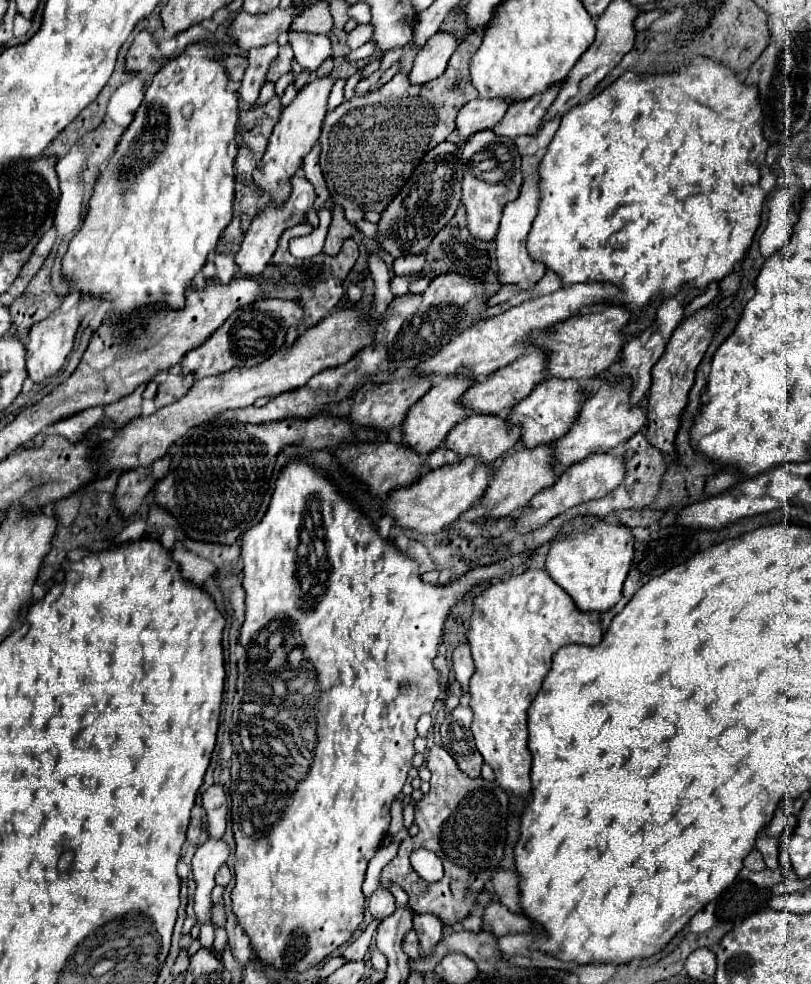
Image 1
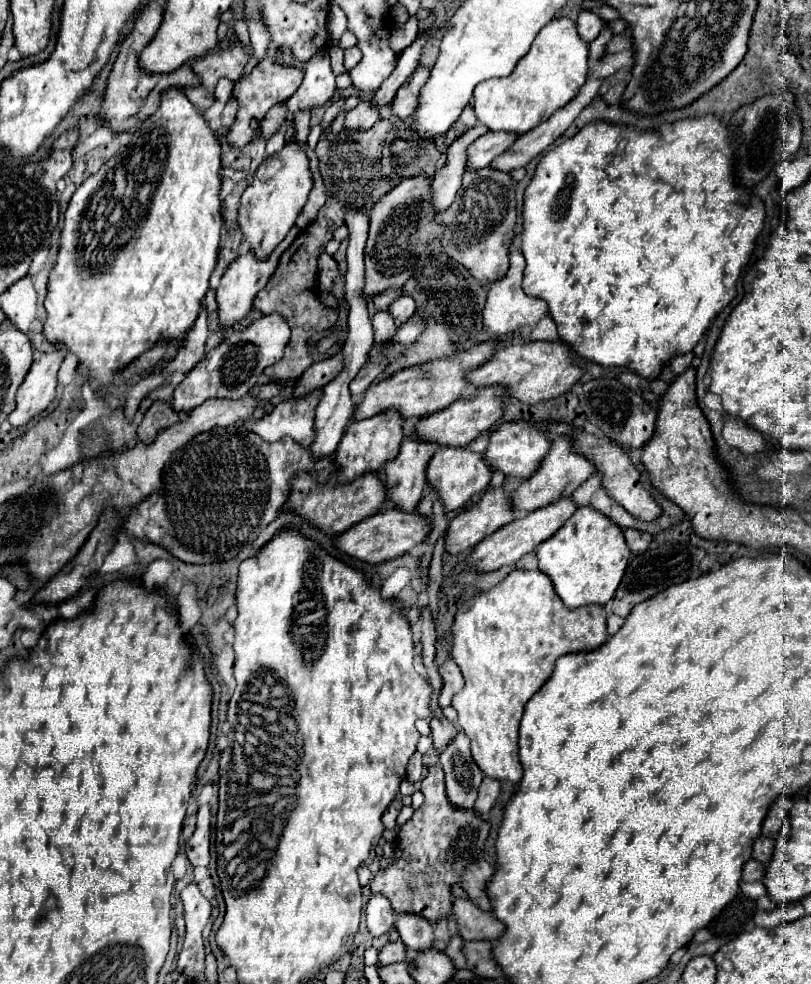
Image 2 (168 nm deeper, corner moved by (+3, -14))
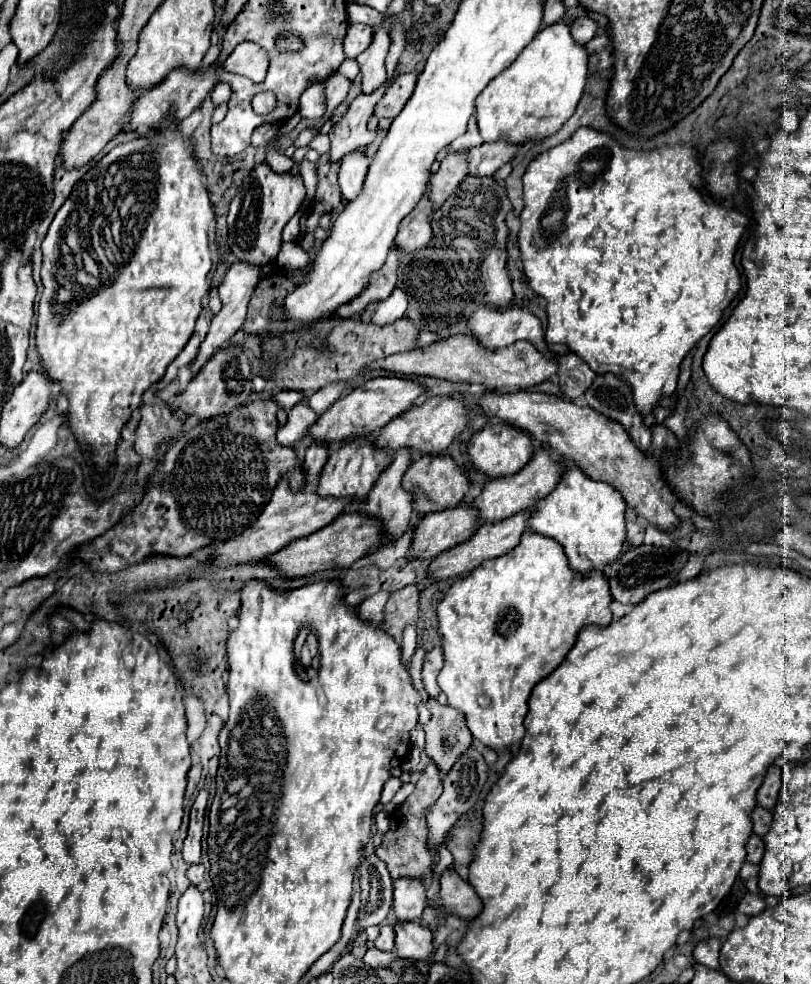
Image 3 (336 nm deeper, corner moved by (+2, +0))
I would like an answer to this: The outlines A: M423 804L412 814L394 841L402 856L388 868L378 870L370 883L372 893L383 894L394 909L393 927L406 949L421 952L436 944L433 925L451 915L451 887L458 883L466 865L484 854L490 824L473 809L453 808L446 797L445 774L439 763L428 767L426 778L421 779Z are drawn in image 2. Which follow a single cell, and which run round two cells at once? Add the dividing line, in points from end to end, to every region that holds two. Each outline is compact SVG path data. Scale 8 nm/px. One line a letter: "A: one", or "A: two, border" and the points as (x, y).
A: two, border (395, 915), (402, 912), (413, 912), (423, 915), (433, 922)

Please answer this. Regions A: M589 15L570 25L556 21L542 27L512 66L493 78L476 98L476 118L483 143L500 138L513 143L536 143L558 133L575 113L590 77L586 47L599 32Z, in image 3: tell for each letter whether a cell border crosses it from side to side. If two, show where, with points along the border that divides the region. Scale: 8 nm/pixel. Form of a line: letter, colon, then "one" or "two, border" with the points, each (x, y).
A: two, border (570, 25), (572, 37), (585, 45)

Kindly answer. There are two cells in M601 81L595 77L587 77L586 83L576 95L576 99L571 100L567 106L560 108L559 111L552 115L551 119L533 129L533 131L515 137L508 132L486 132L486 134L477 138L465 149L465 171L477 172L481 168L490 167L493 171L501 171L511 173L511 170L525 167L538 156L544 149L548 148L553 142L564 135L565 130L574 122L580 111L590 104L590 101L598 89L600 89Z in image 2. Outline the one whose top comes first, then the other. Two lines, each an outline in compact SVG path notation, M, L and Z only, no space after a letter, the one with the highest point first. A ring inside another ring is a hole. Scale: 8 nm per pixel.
M587 77L586 83L583 88L580 90L580 93L576 95L576 99L571 100L567 106L560 108L559 111L555 112L555 115L552 115L551 119L539 125L539 127L533 129L533 131L523 134L522 136L516 137L516 141L512 143L511 146L500 156L497 156L490 162L490 169L493 171L501 171L506 173L511 173L511 170L518 169L520 167L525 167L538 156L544 149L548 148L553 144L553 142L564 135L565 130L574 122L576 116L580 114L580 111L590 104L590 101L598 89L600 89L601 81L595 77Z
M486 132L465 149L465 171L477 172L489 167L490 162L516 141L508 132Z

